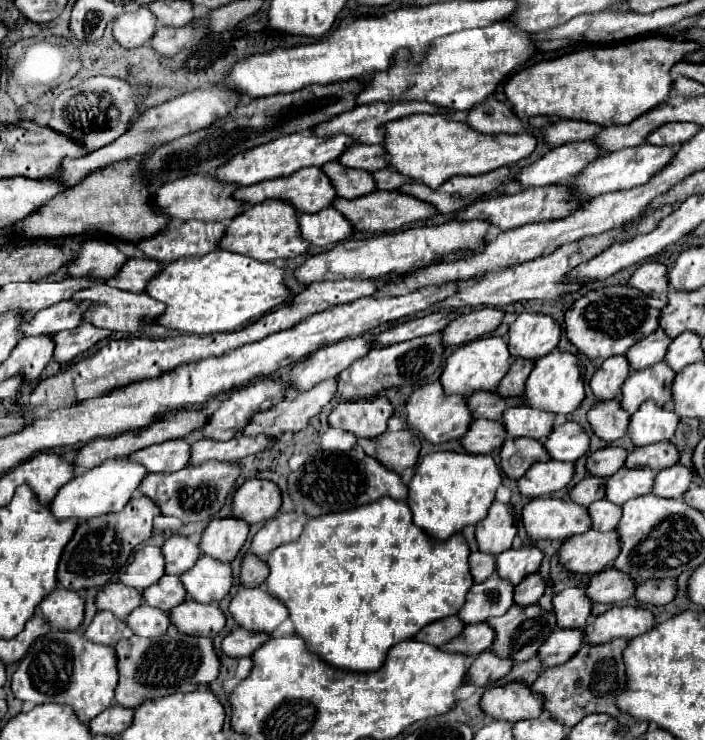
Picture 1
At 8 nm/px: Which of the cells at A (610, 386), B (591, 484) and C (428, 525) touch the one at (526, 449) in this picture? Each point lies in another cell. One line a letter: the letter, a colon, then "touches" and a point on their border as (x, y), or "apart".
A: apart
B: apart
C: touches (499, 468)

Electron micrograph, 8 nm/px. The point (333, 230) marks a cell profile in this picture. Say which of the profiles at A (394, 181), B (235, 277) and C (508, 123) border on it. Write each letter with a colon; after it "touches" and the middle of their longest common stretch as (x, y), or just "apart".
A: apart
B: apart
C: apart

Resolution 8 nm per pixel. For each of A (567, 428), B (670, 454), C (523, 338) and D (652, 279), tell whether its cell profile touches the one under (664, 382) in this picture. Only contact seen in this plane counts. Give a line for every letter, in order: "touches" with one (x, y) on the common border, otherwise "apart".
A: apart
B: apart
C: apart
D: apart

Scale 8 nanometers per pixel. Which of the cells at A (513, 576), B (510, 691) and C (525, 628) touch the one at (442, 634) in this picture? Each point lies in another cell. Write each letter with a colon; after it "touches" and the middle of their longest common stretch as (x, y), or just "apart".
A: apart
B: apart
C: apart

